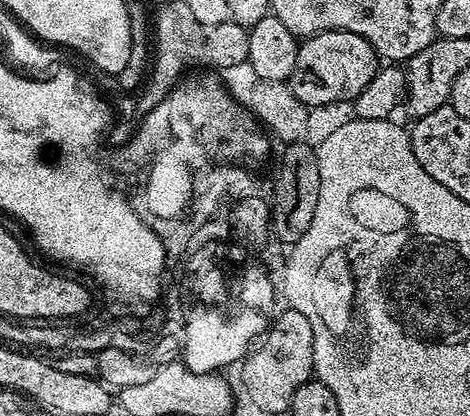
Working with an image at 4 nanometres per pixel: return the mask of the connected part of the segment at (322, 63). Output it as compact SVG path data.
M320 32L304 37L298 43L295 70L287 83L299 102L316 109L324 104L341 104L344 100L345 103L351 102L367 86L367 82L375 78L378 67L377 51L367 38L359 38L359 34L350 32Z

